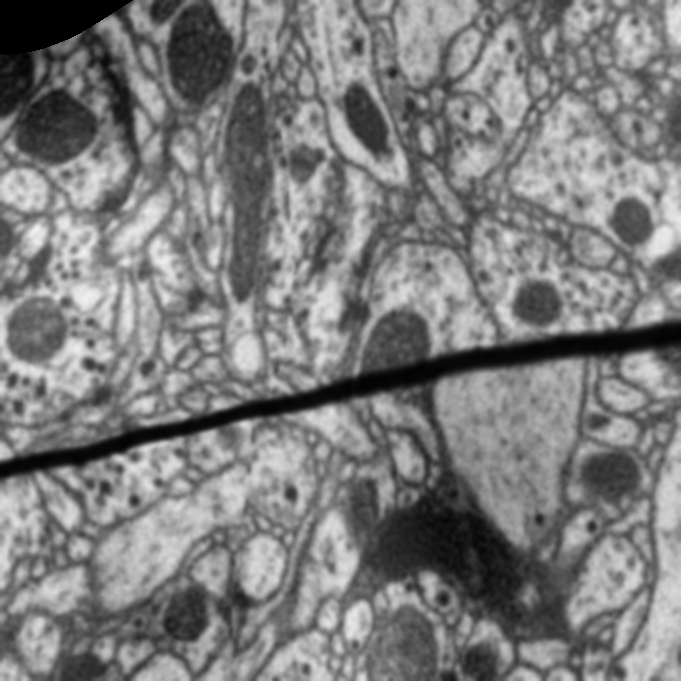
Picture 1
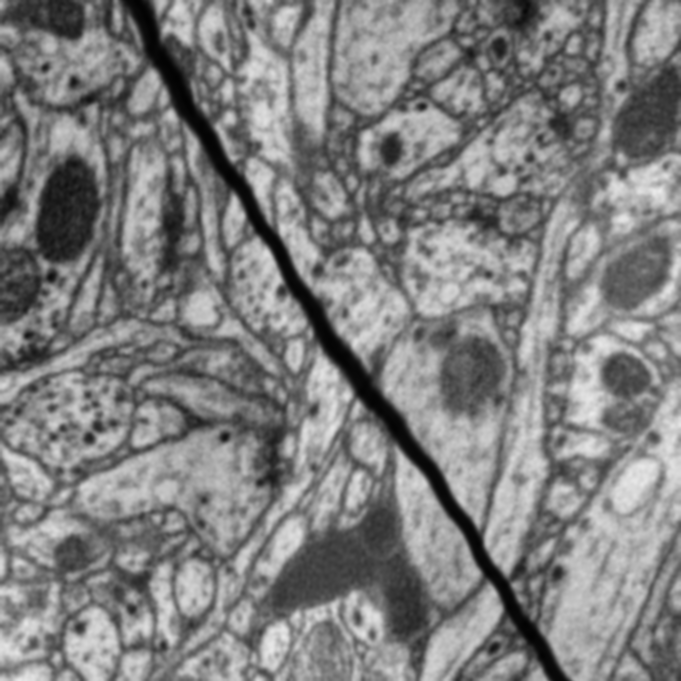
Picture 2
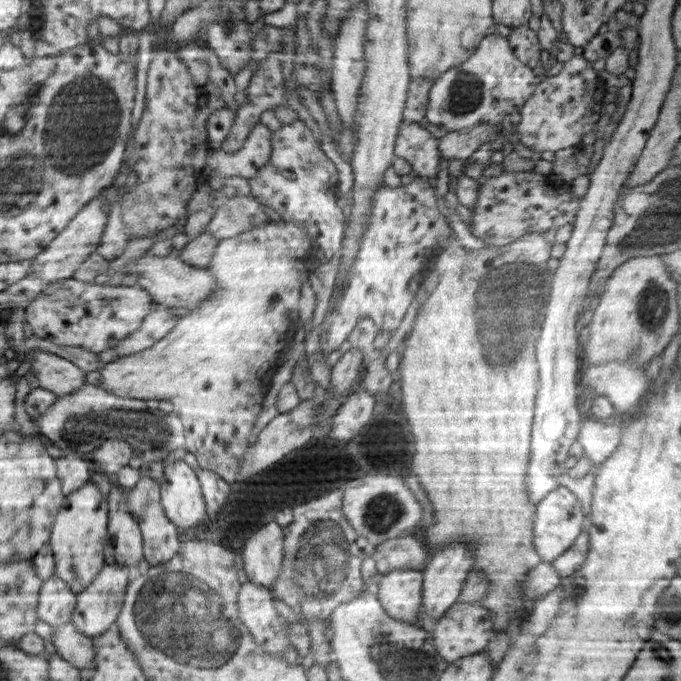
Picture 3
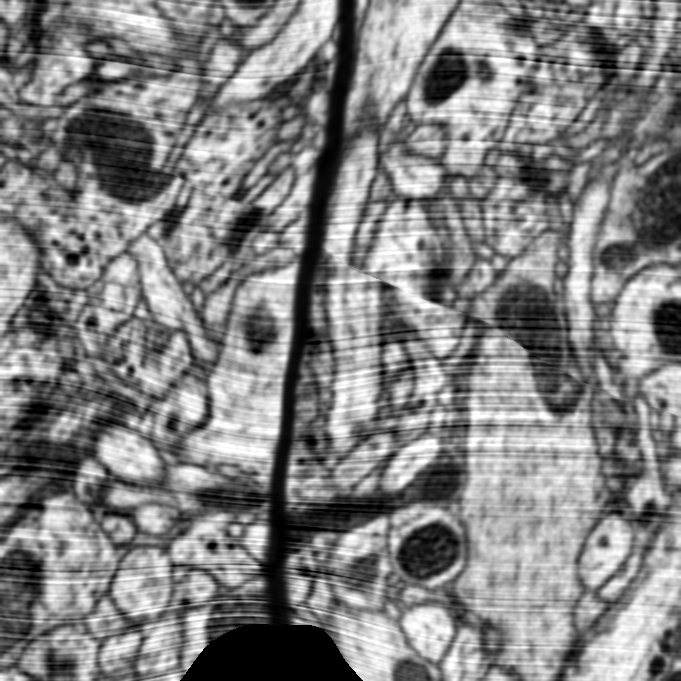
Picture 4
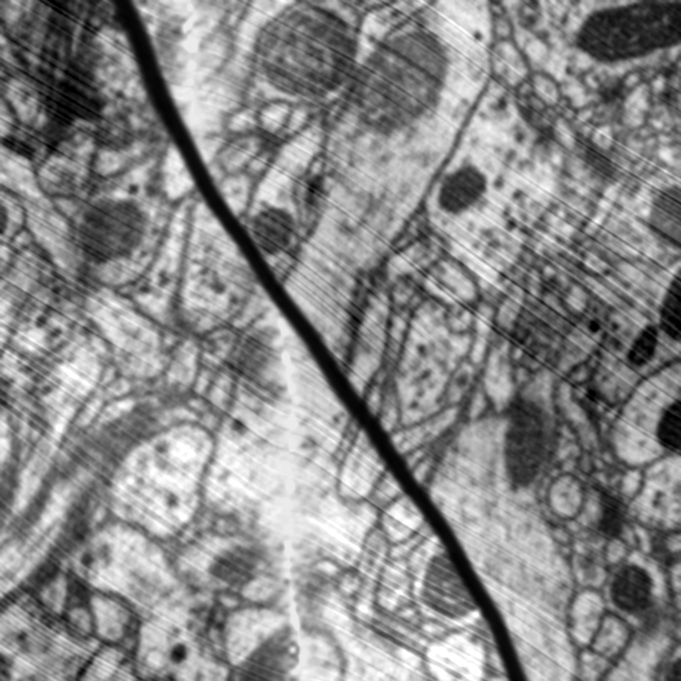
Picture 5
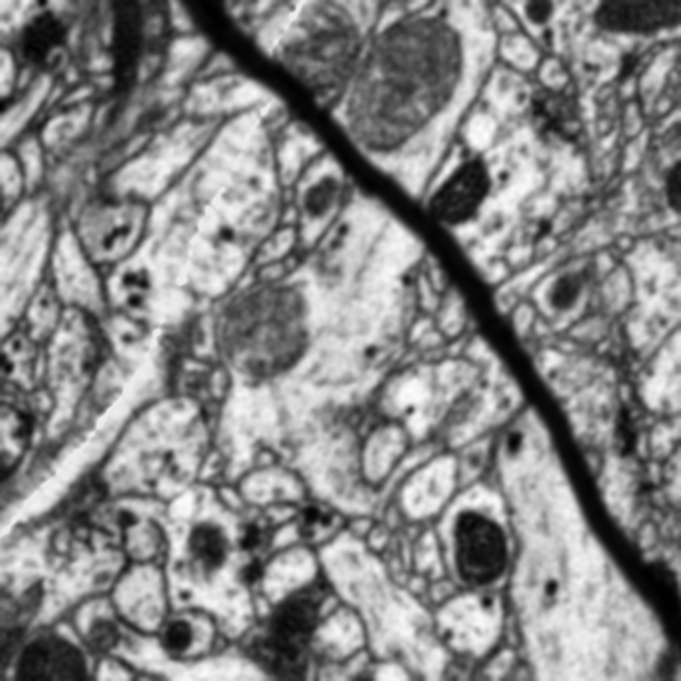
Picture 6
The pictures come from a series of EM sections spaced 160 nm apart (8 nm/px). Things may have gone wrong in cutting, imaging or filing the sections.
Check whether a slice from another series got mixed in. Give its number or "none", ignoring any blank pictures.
none

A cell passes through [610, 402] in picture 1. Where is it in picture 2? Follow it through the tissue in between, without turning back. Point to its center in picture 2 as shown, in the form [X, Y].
[568, 445]

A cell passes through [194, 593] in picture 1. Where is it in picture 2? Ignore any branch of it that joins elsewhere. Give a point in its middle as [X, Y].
[132, 611]

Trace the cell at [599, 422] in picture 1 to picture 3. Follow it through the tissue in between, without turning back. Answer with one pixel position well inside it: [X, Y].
[598, 442]

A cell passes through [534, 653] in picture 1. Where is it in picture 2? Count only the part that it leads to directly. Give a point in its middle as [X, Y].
[501, 676]

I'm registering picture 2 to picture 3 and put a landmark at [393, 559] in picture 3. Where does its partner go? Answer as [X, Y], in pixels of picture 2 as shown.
[391, 668]

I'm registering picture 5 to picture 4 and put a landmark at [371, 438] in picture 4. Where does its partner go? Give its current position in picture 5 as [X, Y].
[378, 473]

